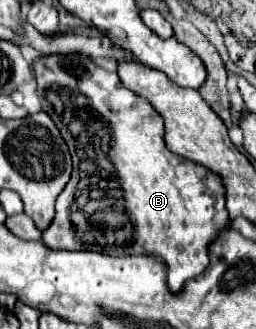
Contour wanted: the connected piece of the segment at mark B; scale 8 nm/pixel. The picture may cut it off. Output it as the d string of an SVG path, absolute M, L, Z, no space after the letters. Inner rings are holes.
M62 54L34 60L34 72L38 82L36 94L42 102L42 110L46 110L46 114L58 126L74 162L72 178L56 200L56 218L44 232L42 240L50 244L50 248L90 250L110 256L158 256L168 268L166 280L170 292L180 294L184 284L200 276L210 264L208 246L218 238L218 232L230 228L230 216L226 210L226 196L220 176L170 152L164 144L164 124L158 112L154 112L146 100L134 96L134 92L130 92L120 82L116 72L108 72L96 66L90 58L84 60L80 56ZM80 114L100 116L100 120L108 124L110 132L88 130L86 116L80 118ZM120 190L126 204L120 204Z

